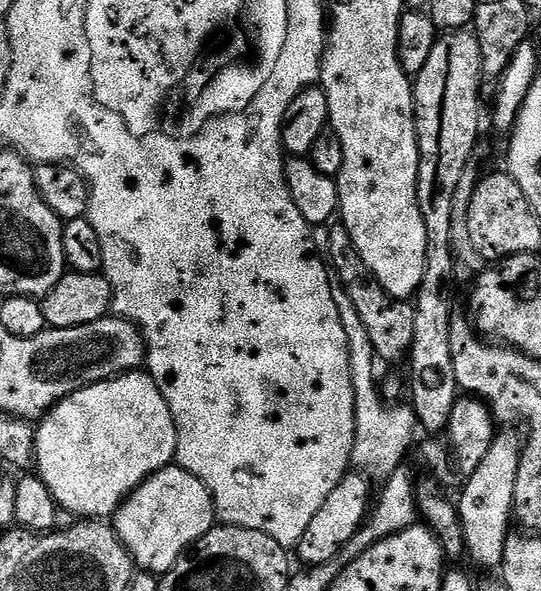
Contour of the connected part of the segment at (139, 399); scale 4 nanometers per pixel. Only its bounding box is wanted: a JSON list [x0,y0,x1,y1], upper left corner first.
[35,369,176,521]

